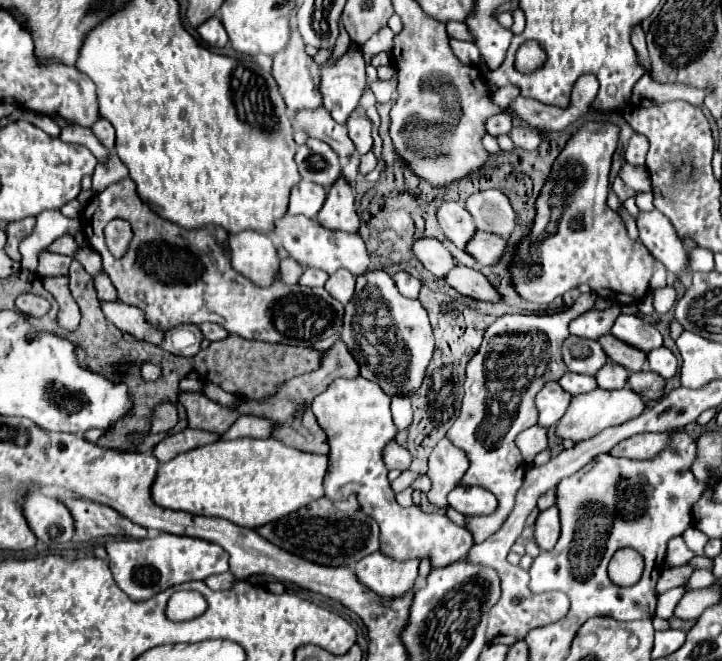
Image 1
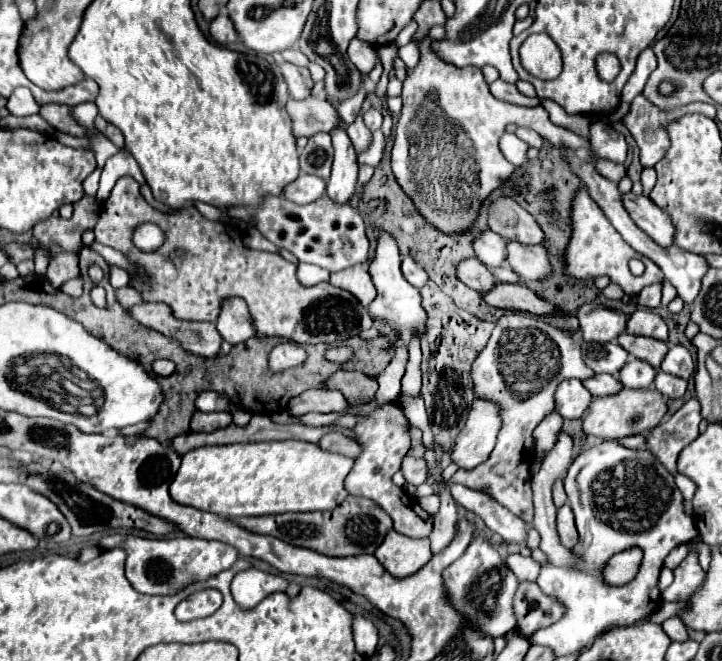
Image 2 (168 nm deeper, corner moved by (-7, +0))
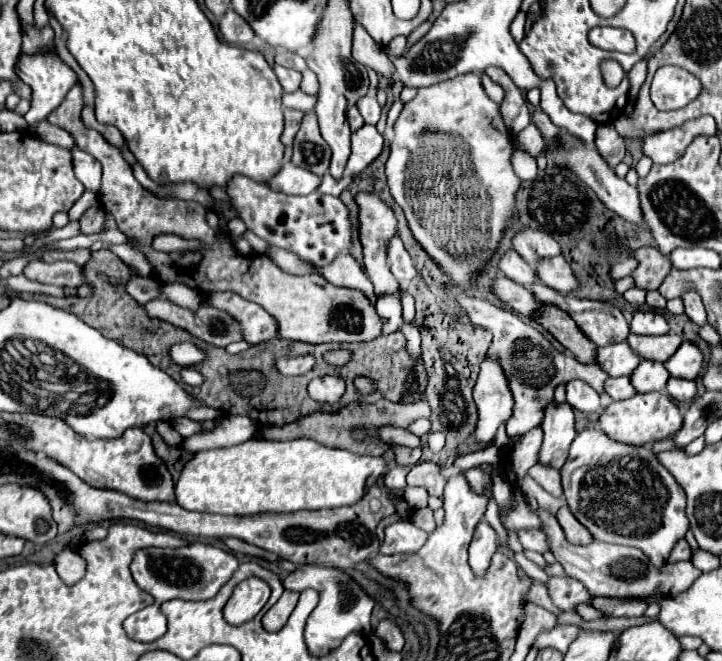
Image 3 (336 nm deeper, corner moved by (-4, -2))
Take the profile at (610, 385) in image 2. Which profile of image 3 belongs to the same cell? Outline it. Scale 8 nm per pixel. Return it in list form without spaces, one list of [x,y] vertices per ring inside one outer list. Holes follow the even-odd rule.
[[[621,376],[621,378],[607,378],[605,382],[605,390],[613,400],[627,400],[633,398],[637,394],[637,390],[631,384],[629,376]]]

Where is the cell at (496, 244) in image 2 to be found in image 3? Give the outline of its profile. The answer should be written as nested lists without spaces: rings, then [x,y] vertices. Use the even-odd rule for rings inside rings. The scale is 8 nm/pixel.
[[[509,250],[501,260],[499,260],[499,270],[511,278],[517,284],[523,286],[531,286],[533,282],[537,282],[537,272],[533,266],[529,266],[525,260],[521,260],[521,256],[515,250]]]

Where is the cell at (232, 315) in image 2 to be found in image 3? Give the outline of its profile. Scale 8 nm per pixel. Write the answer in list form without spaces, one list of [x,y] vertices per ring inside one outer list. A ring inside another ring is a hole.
[[[213,292],[211,296],[205,298],[205,302],[229,312],[241,324],[241,328],[245,332],[245,340],[249,344],[267,342],[267,340],[273,340],[279,336],[277,320],[271,314],[267,314],[261,306],[257,306],[233,292]]]

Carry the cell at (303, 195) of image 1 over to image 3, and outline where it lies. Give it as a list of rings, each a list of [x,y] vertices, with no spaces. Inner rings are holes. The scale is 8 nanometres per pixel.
[[[283,162],[279,172],[269,180],[269,186],[273,190],[283,194],[293,194],[293,196],[307,196],[315,192],[319,184],[321,184],[319,176],[307,172],[301,166],[295,166],[293,162]]]

